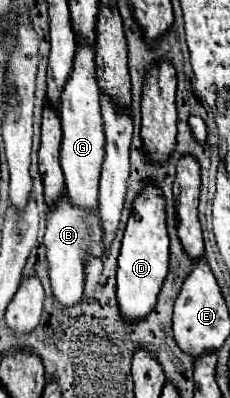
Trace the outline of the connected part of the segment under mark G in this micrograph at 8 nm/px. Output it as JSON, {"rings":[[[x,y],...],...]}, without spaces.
{"rings":[[[76,50],[72,74],[60,94],[60,120],[62,120],[62,150],[60,164],[66,178],[68,196],[74,206],[84,210],[98,208],[98,180],[104,158],[104,126],[100,114],[100,88],[96,82],[94,50]]]}

